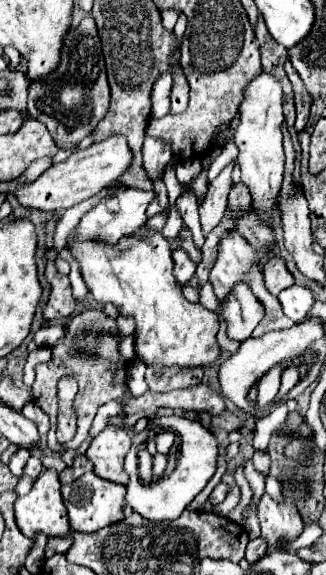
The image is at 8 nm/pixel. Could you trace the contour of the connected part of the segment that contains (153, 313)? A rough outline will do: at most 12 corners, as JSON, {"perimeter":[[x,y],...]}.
{"perimeter":[[170,242],[68,250],[92,296],[134,318],[156,376],[212,366],[218,314],[184,300]]}

